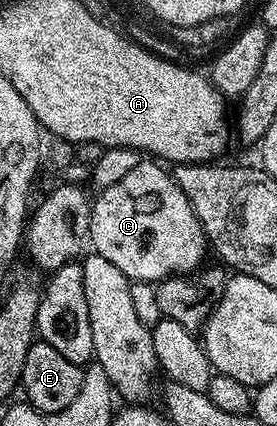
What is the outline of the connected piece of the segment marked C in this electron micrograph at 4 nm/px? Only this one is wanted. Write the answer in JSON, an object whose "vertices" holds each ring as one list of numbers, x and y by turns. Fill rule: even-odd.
{"vertices":[[138,161,135,169,123,177,123,181,115,181,115,185,104,188,98,194,101,196,98,199,96,196,91,203,89,243,92,250,107,257,111,265,116,265,128,279,138,283,156,284,163,279,196,272,206,262,205,251,207,255,210,250,209,240,205,237,205,230,197,219,191,201,187,201,183,189,179,189,172,174,164,169,157,161]]}

